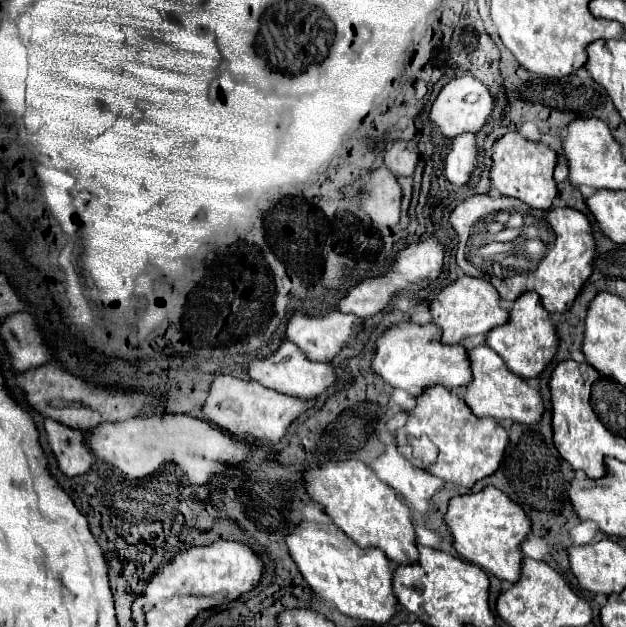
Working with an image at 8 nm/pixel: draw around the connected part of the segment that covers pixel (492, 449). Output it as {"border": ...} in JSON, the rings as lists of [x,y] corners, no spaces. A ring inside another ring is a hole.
{"border":[[[430,386],[420,396],[416,396],[414,410],[408,410],[406,414],[406,426],[394,432],[396,448],[404,458],[430,472],[432,476],[438,476],[444,482],[452,482],[462,488],[472,488],[474,482],[490,476],[500,466],[500,460],[508,446],[508,432],[492,418],[474,416],[462,402],[458,392],[452,392],[444,386]],[[422,434],[426,434],[438,446],[438,458],[428,466],[424,466],[424,462],[416,462],[410,452],[410,440],[418,440]]]}

